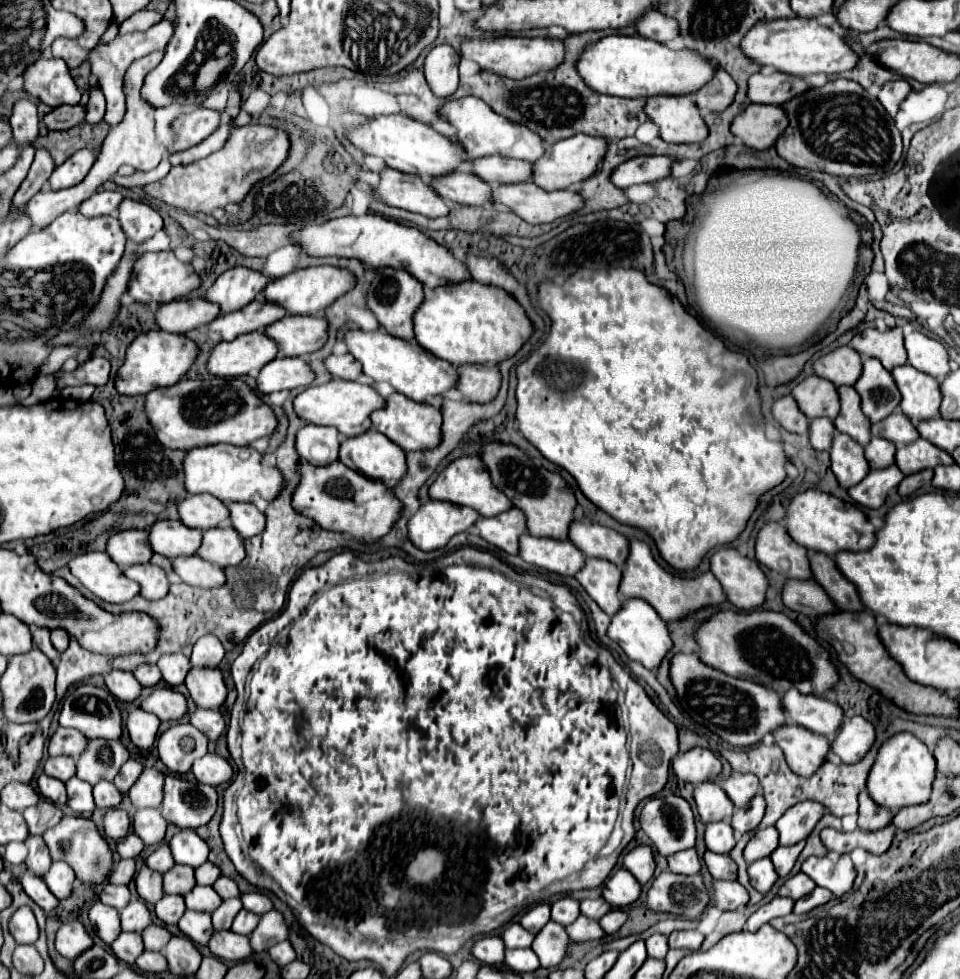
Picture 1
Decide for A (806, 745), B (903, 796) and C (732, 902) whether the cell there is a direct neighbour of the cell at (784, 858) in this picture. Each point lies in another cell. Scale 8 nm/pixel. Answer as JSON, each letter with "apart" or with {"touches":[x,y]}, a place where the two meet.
{"A":"apart","B":"apart","C":"apart"}

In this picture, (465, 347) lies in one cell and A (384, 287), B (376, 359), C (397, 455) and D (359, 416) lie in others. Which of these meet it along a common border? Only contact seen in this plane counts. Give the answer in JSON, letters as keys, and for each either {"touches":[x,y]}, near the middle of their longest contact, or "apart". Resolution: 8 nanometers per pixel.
{"A":{"touches":[415,313]},"B":{"touches":[434,354]},"C":"apart","D":"apart"}

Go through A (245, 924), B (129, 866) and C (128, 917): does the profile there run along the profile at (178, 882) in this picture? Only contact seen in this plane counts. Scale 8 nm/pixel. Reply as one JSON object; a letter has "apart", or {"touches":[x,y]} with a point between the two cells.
{"A":"apart","B":"apart","C":"apart"}

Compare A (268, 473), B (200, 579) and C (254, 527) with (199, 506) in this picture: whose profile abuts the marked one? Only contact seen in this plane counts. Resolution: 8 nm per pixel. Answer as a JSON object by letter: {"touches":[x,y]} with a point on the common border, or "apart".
{"A":{"touches":[209,494]},"B":"apart","C":{"touches":[228,513]}}

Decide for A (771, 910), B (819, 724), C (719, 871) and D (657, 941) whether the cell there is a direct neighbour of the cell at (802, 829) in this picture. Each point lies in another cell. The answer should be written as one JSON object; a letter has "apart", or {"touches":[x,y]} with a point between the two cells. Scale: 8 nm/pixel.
{"A":"apart","B":"apart","C":"apart","D":"apart"}

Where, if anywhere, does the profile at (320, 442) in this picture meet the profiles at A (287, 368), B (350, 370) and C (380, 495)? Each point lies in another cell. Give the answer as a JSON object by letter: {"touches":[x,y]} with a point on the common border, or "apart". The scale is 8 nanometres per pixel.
{"A":"apart","B":"apart","C":{"touches":[318,465]}}

